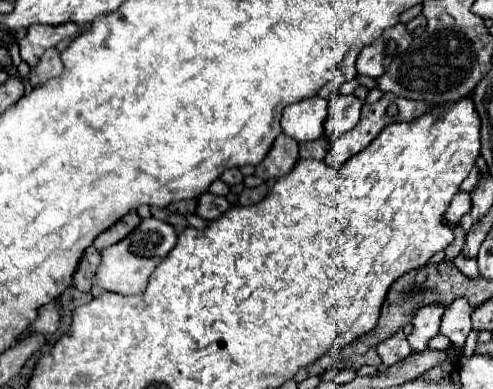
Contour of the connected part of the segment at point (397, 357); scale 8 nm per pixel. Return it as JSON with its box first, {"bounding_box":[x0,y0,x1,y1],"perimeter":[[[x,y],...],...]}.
{"bounding_box":[378,324,412,366],"perimeter":[[[408,324],[404,328],[400,328],[400,332],[396,332],[396,336],[378,344],[378,356],[380,356],[384,366],[392,366],[392,364],[396,364],[412,354],[412,348],[406,340],[410,332],[412,332],[412,326]]]}

